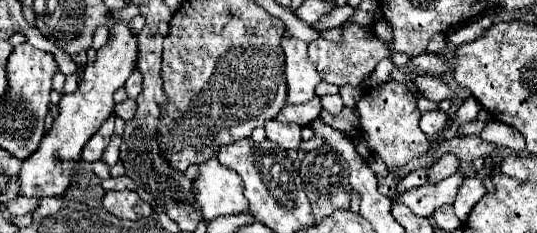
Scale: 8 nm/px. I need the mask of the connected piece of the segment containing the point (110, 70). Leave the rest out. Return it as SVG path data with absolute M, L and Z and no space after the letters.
M119 21L111 29L107 45L97 51L95 63L85 65L83 81L79 83L77 91L61 97L57 105L59 117L53 121L51 129L43 137L35 155L23 161L23 167L19 171L19 195L37 197L37 199L63 195L63 191L71 183L73 165L81 161L81 151L85 143L97 133L101 123L111 115L115 107L113 93L125 85L127 77L133 73L135 61L137 61L137 37L129 31L127 23Z

